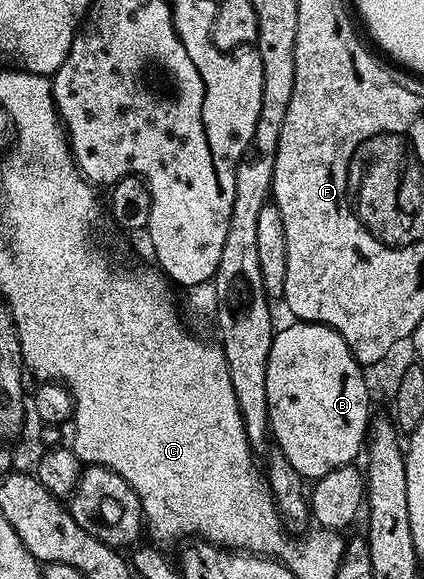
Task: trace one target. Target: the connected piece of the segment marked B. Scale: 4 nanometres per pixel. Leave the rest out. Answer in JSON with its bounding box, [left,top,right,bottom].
[265,321,373,481]

